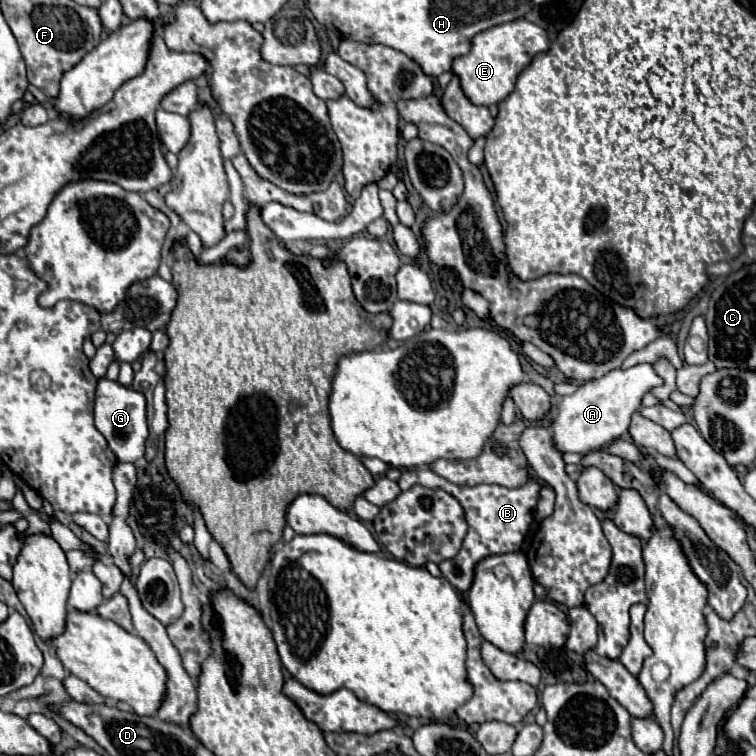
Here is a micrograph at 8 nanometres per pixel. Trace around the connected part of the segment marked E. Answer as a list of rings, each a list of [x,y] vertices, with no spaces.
[[[515,19],[489,27],[473,37],[471,51],[453,61],[453,73],[461,79],[461,87],[473,105],[497,105],[515,87],[517,75],[531,63],[537,53],[549,49],[547,31],[527,19]]]

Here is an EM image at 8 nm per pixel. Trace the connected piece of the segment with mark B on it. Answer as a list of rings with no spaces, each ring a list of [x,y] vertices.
[[[429,467],[403,471],[403,475],[399,479],[399,487],[403,491],[407,491],[413,485],[423,485],[423,487],[429,487],[429,489],[441,489],[441,491],[453,495],[465,511],[465,521],[467,521],[469,529],[467,529],[467,535],[463,539],[463,545],[453,559],[445,559],[445,561],[439,563],[439,569],[441,569],[443,577],[459,593],[467,593],[471,589],[473,571],[475,571],[475,565],[481,559],[485,559],[489,555],[513,553],[513,551],[521,549],[521,543],[527,535],[527,529],[533,523],[533,509],[537,507],[539,491],[541,491],[541,485],[533,479],[529,483],[525,483],[525,487],[519,487],[519,489],[505,489],[505,487],[497,487],[497,485],[461,487],[461,485],[455,485],[455,483],[449,483],[445,477],[437,475]]]

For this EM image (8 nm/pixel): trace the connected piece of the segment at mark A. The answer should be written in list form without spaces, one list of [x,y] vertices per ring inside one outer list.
[[[639,363],[629,369],[613,369],[601,379],[587,381],[573,395],[561,399],[557,417],[553,419],[553,443],[561,453],[587,453],[627,433],[631,415],[641,407],[641,399],[653,387],[659,387],[663,379],[653,371],[651,363]]]

